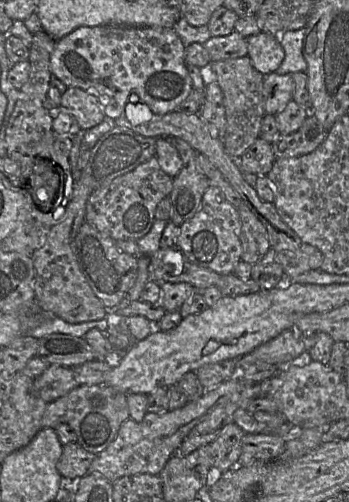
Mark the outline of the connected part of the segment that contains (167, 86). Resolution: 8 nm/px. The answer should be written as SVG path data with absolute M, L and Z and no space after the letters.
M130 25L80 27L55 40L50 71L67 87L94 94L101 101L105 116L126 117L128 103L144 103L154 115L176 111L193 87L185 62L186 46L169 28Z

